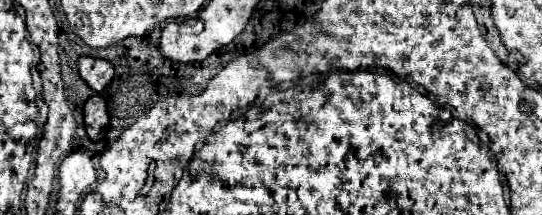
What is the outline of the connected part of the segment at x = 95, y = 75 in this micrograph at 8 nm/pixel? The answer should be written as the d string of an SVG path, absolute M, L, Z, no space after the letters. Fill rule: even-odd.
M81 56L79 58L79 74L95 92L101 92L113 80L115 70L113 70L113 64L109 64L107 60Z

